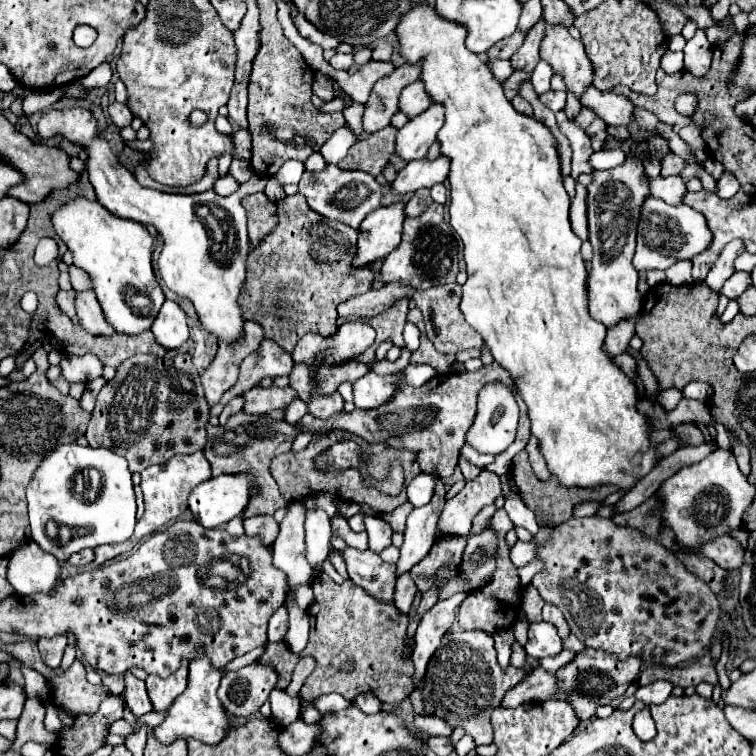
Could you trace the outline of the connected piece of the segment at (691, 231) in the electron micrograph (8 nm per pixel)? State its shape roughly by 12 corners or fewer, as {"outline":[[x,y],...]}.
{"outline":[[649,196],[633,266],[665,270],[709,246],[697,210]]}

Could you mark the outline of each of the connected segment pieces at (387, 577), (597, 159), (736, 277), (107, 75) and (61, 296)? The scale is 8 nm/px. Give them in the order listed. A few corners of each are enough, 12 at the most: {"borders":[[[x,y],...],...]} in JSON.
{"borders":[[[337,550],[349,578],[393,600],[395,564],[371,550]],[[599,150],[591,156],[597,170],[623,164],[623,150]],[[735,272],[720,294],[737,300],[749,286],[747,272]],[[109,62],[99,64],[79,80],[83,88],[101,88],[111,82]],[[76,291],[57,292],[59,306],[69,318],[77,316],[74,307]]]}

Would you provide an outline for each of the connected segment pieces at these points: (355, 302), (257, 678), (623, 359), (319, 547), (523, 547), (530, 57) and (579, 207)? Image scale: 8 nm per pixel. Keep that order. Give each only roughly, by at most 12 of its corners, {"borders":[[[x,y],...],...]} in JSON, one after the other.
{"borders":[[[385,284],[343,302],[341,318],[371,318],[409,292]],[[275,668],[223,670],[219,700],[251,716],[275,688]],[[624,352],[613,358],[629,377],[636,376],[635,358]],[[321,510],[305,516],[307,560],[319,574],[329,556],[331,518]],[[533,540],[515,544],[509,558],[517,568],[533,560]],[[537,22],[511,56],[515,70],[533,72],[545,22]],[[575,184],[569,220],[573,232],[587,240],[587,188]]]}

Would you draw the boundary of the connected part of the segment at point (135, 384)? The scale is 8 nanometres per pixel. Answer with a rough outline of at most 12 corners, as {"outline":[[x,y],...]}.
{"outline":[[135,354],[101,388],[85,438],[131,472],[203,450],[189,354]]}

